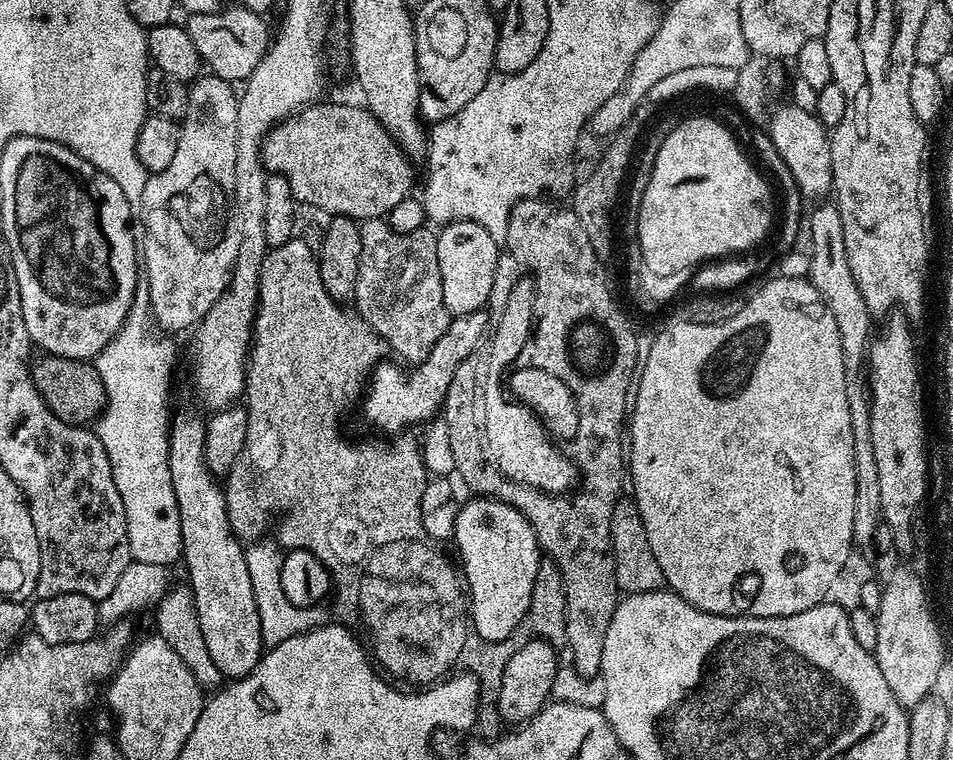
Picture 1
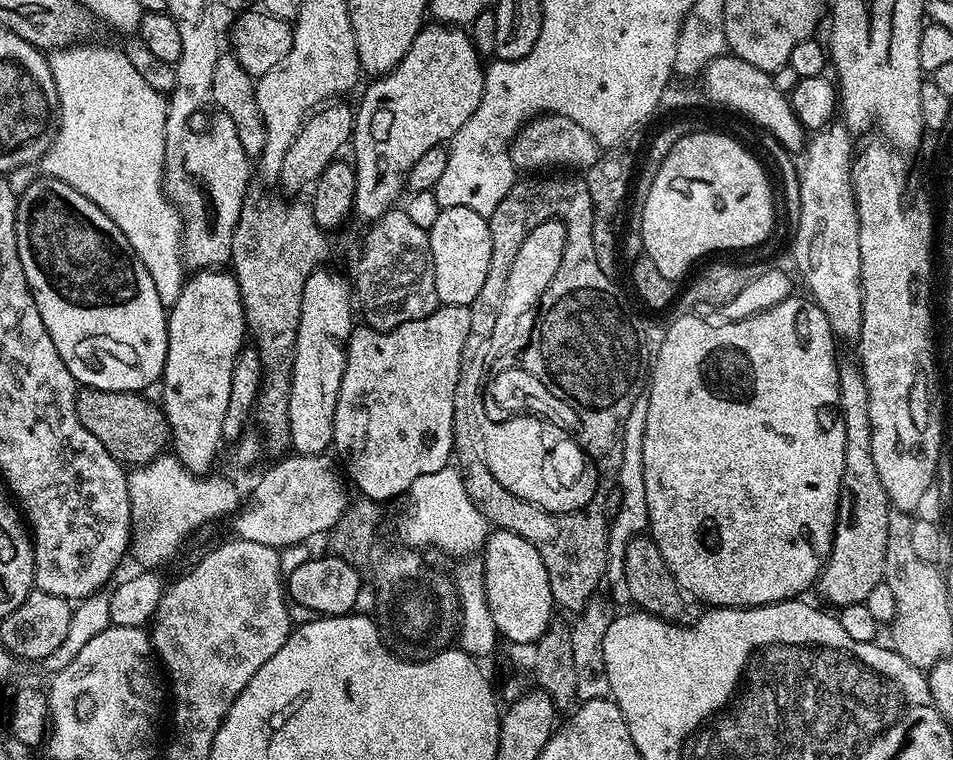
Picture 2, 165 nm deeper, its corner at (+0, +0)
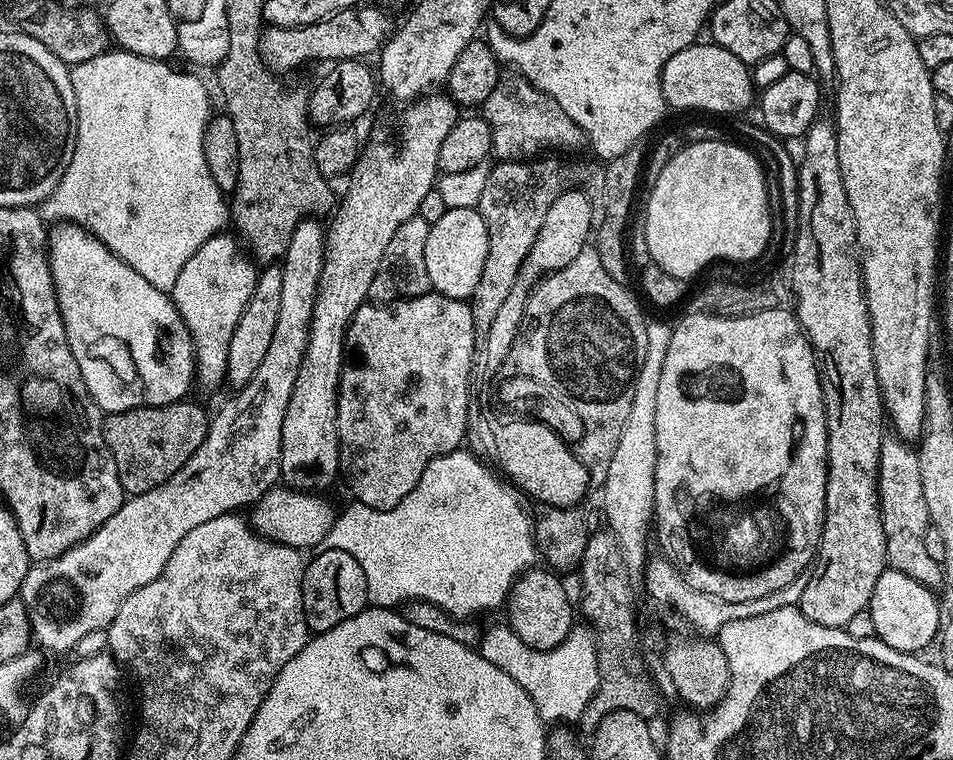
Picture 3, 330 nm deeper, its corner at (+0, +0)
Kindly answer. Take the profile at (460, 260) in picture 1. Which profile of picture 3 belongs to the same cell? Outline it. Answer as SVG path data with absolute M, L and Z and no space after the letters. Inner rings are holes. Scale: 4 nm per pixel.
M445 208L442 218L430 225L426 238L426 274L430 274L431 291L438 296L471 301L482 278L487 253L488 231L480 211L475 208Z

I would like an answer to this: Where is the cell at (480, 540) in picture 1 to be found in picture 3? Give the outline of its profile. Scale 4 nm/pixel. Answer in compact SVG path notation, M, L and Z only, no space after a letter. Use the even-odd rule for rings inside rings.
M533 566L516 577L506 601L506 623L514 630L514 634L518 634L518 638L522 638L522 642L526 642L526 646L534 650L550 650L572 633L574 600L568 597L568 592L564 589L563 582L556 577L559 575L555 571L540 567Z

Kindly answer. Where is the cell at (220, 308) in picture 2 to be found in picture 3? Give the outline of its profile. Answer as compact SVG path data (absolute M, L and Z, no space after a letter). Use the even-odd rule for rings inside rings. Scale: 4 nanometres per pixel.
M221 234L202 242L202 246L194 250L194 258L190 258L186 266L182 266L182 274L178 274L178 282L174 282L170 290L172 302L176 305L186 330L190 330L192 335L192 345L196 351L195 383L199 387L201 384L208 392L225 383L226 350L230 350L230 334L234 334L234 326L238 326L238 318L242 318L242 310L246 310L246 302L250 302L250 294L258 275L257 269L248 265L249 253L242 247L241 241L235 235L232 236Z

